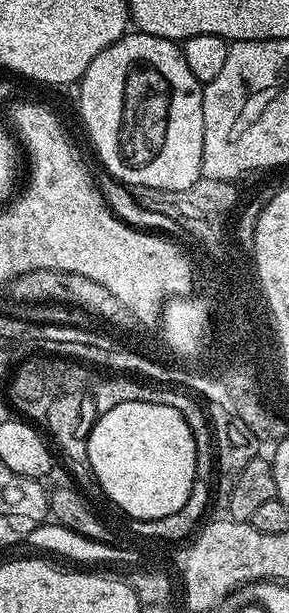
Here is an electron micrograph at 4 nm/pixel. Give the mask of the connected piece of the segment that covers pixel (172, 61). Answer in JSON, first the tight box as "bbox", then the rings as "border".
{"bbox":[78,32,203,191],"border":[[[128,32],[89,63],[78,89],[83,125],[103,160],[103,169],[116,181],[127,187],[144,185],[181,191],[199,180],[203,171],[203,85],[189,71],[176,42],[148,33]]]}

